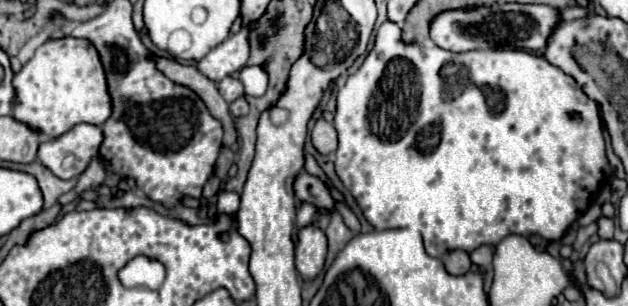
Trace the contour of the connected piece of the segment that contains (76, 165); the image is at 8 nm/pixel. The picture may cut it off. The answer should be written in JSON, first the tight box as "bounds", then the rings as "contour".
{"bounds":[37,123,102,179],"contour":[[[80,123],[76,127],[72,127],[68,133],[64,133],[58,139],[47,140],[42,142],[38,148],[37,160],[46,165],[47,168],[60,179],[72,179],[78,177],[90,163],[92,157],[98,155],[98,147],[102,143],[102,129],[96,125],[88,125],[88,123]]]}

